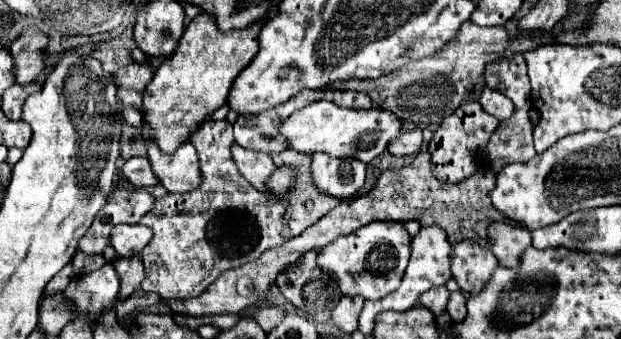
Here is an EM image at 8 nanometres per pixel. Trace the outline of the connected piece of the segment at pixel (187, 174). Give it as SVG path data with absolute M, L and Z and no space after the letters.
M148 142L148 158L170 194L188 194L200 186L198 154L190 142L184 142L174 154L162 154L154 142Z

